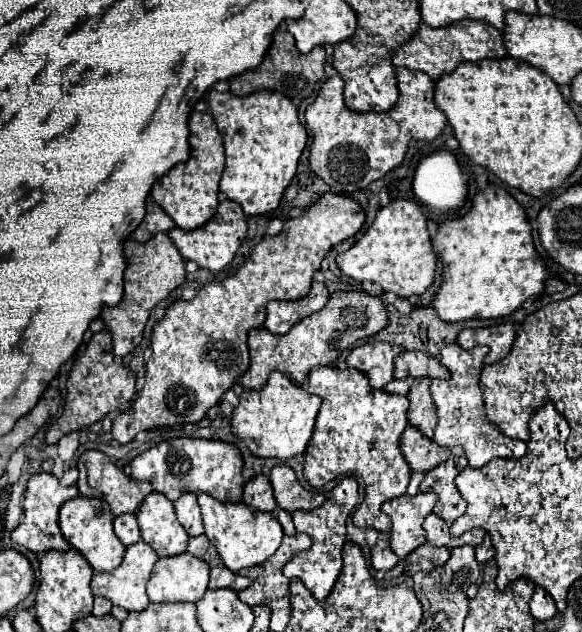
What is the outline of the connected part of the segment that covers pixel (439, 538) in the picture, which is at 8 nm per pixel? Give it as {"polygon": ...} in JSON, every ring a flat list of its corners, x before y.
{"polygon":[[434,512,426,516,422,526,424,526,426,538,432,546,438,546,438,548,440,546,452,546,452,536,448,532,448,524,442,518,438,518]]}

